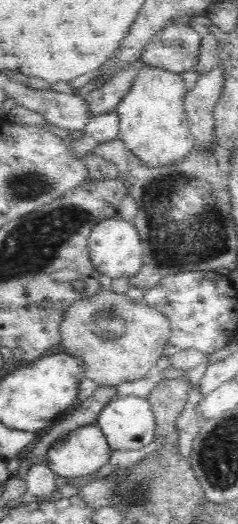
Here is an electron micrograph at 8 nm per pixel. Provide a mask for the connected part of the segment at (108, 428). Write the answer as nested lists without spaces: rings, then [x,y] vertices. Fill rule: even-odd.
[[[128,395],[111,399],[100,411],[99,428],[112,451],[135,451],[156,439],[157,424],[148,398]]]

